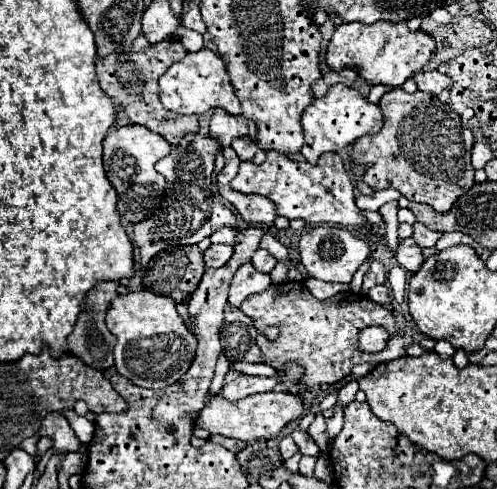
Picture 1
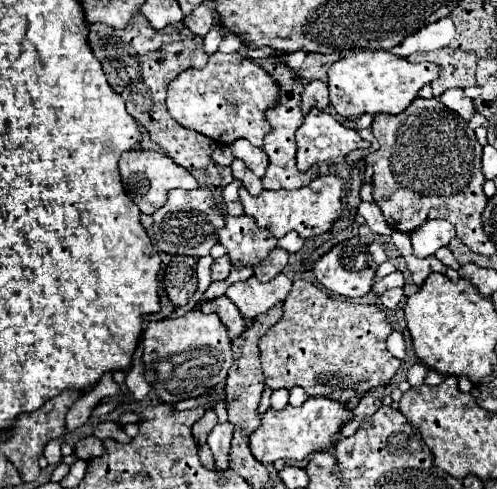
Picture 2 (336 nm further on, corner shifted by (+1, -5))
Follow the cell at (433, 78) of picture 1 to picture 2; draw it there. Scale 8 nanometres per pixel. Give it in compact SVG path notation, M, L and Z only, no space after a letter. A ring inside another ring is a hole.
M450 88L450 90L444 90L438 98L444 106L448 106L450 110L458 112L464 120L470 120L472 114L474 114L474 104L468 96L464 96L464 90L462 88Z

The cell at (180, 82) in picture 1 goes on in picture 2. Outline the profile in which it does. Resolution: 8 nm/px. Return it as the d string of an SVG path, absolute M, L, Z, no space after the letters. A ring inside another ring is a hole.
M214 52L204 68L188 68L168 84L168 114L182 126L196 130L220 144L232 144L238 138L262 146L264 134L270 132L264 110L278 100L276 82L268 72L262 72L250 58Z

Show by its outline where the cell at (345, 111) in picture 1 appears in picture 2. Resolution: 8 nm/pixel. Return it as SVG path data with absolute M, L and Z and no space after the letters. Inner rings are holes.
M312 108L306 118L304 124L298 128L296 132L296 142L298 142L298 170L308 170L310 166L318 164L318 162L326 162L332 160L336 156L346 156L348 152L356 150L356 148L370 148L370 142L362 140L362 136L358 134L358 130L354 128L346 128L344 124L340 124L332 114L328 112L320 112L316 108Z

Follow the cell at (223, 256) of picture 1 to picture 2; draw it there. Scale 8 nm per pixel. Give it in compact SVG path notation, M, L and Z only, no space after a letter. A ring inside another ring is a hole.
M228 256L216 258L214 264L212 264L212 280L226 280L230 270L232 270L232 266L230 266L230 258Z

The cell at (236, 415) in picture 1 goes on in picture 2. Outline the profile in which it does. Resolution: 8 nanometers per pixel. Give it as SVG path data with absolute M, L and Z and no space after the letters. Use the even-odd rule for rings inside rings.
M324 396L308 398L298 408L290 404L284 410L268 408L262 416L262 424L250 434L250 452L262 464L270 464L276 460L302 460L310 452L328 450L334 442L334 434L348 418L350 410Z

